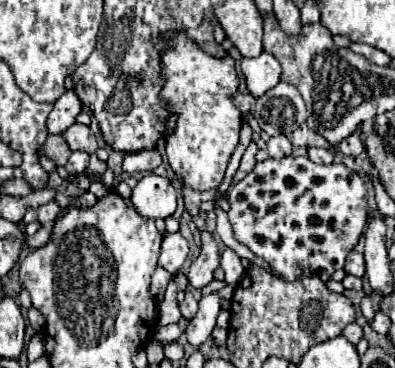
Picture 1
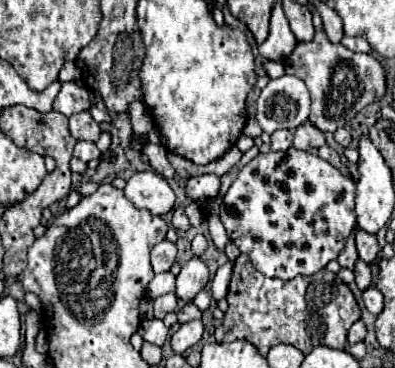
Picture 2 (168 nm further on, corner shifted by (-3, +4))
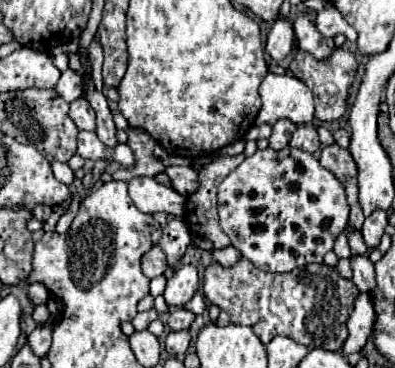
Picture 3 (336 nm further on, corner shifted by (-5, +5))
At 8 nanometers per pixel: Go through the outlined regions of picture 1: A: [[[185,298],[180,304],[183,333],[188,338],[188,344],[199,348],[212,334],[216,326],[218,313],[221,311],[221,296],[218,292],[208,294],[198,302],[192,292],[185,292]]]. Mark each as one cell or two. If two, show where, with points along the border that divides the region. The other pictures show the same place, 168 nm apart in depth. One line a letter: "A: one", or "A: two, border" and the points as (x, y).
A: two, border (199, 302), (193, 316), (184, 322)

